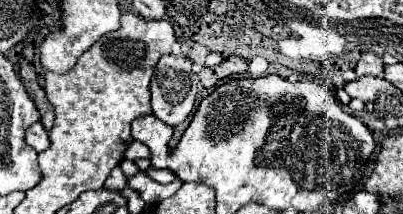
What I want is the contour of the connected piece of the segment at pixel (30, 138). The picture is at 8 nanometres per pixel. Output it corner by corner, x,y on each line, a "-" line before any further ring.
35,122
33,126
27,128
27,132
25,132
25,142
27,142
31,148
35,148
37,152
43,152
43,150
49,148
49,136
47,136
47,130
43,128
41,122

